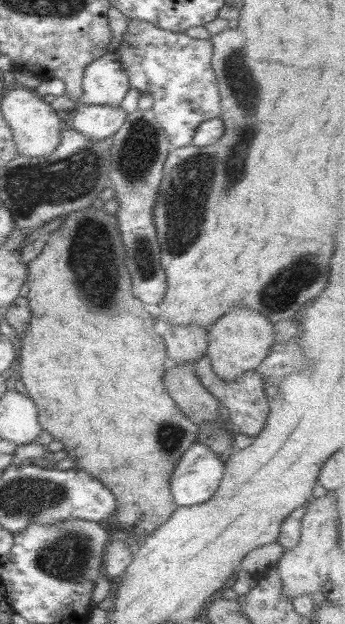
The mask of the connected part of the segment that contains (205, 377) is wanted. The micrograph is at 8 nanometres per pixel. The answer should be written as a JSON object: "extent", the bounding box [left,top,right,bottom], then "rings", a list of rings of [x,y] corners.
{"extent":[194,354,269,438],"rings":[[[204,354],[198,358],[198,362],[194,362],[194,372],[196,372],[196,378],[198,382],[213,394],[221,404],[223,404],[229,412],[229,419],[233,424],[237,432],[247,434],[254,438],[266,424],[267,416],[269,415],[269,399],[264,392],[265,382],[261,379],[261,376],[256,370],[250,370],[250,372],[244,372],[242,376],[238,376],[238,380],[234,382],[226,382],[222,378],[218,378],[210,366],[210,358]]]}

